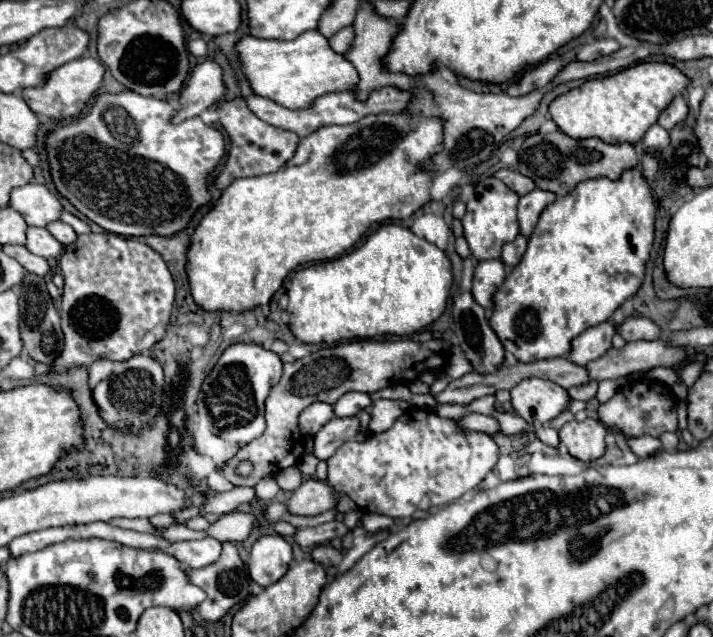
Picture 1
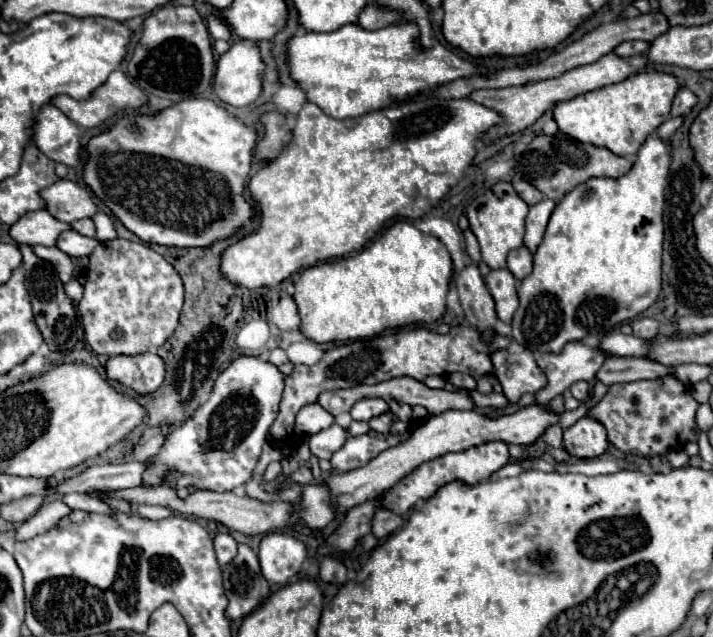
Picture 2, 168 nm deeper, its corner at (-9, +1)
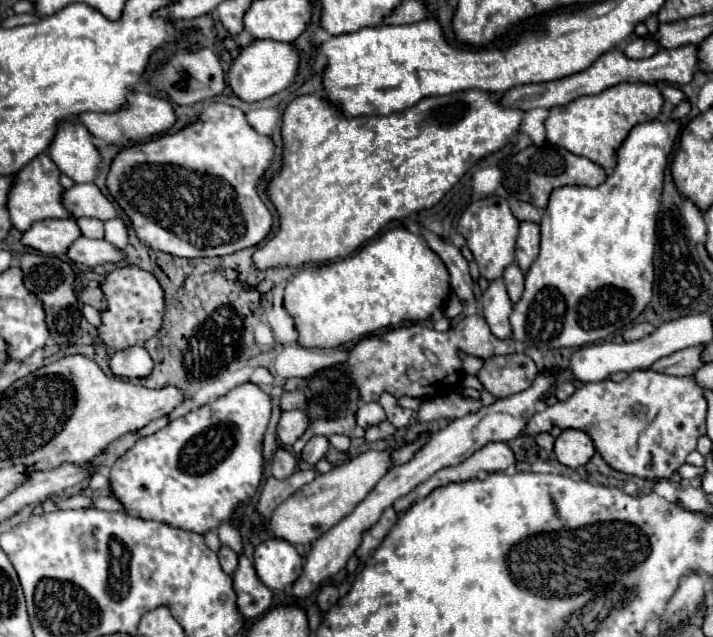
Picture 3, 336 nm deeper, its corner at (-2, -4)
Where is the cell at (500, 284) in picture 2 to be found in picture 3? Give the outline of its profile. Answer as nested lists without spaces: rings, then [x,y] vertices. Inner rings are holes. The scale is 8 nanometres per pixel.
[[[502,279],[490,281],[488,289],[482,295],[482,307],[484,307],[484,319],[490,325],[492,333],[498,339],[510,337],[510,313],[512,313],[512,301],[508,297],[506,285]]]

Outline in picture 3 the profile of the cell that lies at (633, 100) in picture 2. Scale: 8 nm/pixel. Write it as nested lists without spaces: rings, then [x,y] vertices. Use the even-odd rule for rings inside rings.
[[[618,83],[598,95],[578,97],[568,105],[554,107],[544,121],[546,139],[554,145],[562,145],[574,155],[588,157],[590,161],[602,165],[608,173],[612,173],[612,169],[616,167],[616,153],[630,129],[638,123],[658,119],[662,105],[664,97],[654,83]]]

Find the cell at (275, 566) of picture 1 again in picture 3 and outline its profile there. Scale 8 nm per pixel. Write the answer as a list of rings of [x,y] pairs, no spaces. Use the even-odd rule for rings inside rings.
[[[266,539],[254,551],[254,569],[260,581],[276,591],[292,585],[302,571],[302,557],[296,547],[282,539]]]

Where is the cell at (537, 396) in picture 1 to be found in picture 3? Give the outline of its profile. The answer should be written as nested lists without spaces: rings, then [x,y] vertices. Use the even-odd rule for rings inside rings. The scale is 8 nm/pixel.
[[[512,353],[486,359],[484,367],[478,373],[478,379],[486,387],[486,391],[500,399],[528,389],[536,373],[538,367],[528,355]]]

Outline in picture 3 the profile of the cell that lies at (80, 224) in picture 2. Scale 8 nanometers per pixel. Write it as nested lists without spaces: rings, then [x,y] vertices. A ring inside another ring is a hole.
[[[80,217],[76,223],[78,223],[78,227],[80,227],[80,231],[82,231],[84,237],[102,239],[102,235],[104,235],[104,225],[102,225],[102,221],[90,219],[90,217]]]

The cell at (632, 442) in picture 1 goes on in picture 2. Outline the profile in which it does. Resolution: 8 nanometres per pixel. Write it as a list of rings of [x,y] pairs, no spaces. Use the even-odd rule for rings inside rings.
[[[673,450],[673,452],[669,452],[667,456],[665,456],[675,468],[683,468],[683,466],[687,466],[689,464],[689,456],[683,452],[683,450]]]

